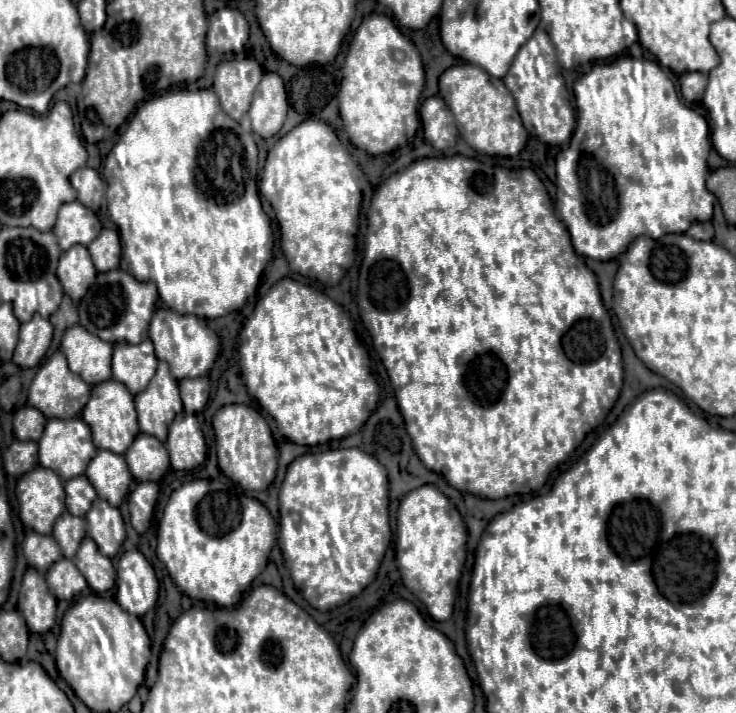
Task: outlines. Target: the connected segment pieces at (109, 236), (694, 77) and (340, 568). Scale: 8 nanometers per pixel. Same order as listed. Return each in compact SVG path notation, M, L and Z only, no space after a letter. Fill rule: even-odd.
M102 229L100 235L88 245L88 251L92 255L94 267L100 273L112 271L120 263L120 239L114 229Z
M682 73L680 75L680 93L682 93L684 101L688 101L688 103L700 101L704 95L706 83L708 83L706 73Z
M358 447L328 449L302 455L288 465L286 479L280 487L278 543L296 589L314 609L330 611L360 595L362 589L374 581L390 539L388 477L386 469L374 456Z

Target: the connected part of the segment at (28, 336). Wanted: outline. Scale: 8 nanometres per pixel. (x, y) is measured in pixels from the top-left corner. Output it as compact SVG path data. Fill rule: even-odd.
M34 315L28 323L20 327L20 341L14 351L14 363L20 367L36 367L46 355L52 341L52 323Z

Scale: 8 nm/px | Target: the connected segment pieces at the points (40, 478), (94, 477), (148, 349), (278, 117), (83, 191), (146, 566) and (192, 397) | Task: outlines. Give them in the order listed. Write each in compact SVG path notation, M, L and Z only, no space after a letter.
M34 467L34 471L28 471L18 479L16 497L22 523L42 535L52 533L54 521L66 509L66 493L60 477L44 467Z
M100 449L98 455L90 461L86 477L90 479L90 483L94 483L98 497L106 499L114 507L122 505L132 481L124 455L116 455L104 449Z
M144 339L138 345L116 343L112 357L112 377L128 387L132 395L138 395L146 389L154 377L158 359L150 339Z
M264 73L262 83L256 87L252 105L248 109L252 131L264 139L276 135L282 129L286 111L288 99L282 77L278 73Z
M82 167L72 175L72 187L78 191L78 201L94 211L100 209L100 203L104 199L106 183L98 175L98 171L90 167Z
M138 549L126 551L120 557L116 587L116 601L130 615L142 617L156 605L158 579L152 565Z
M206 377L202 379L182 379L180 381L180 395L184 403L184 411L190 413L200 413L204 405L208 403L210 397L210 383Z

